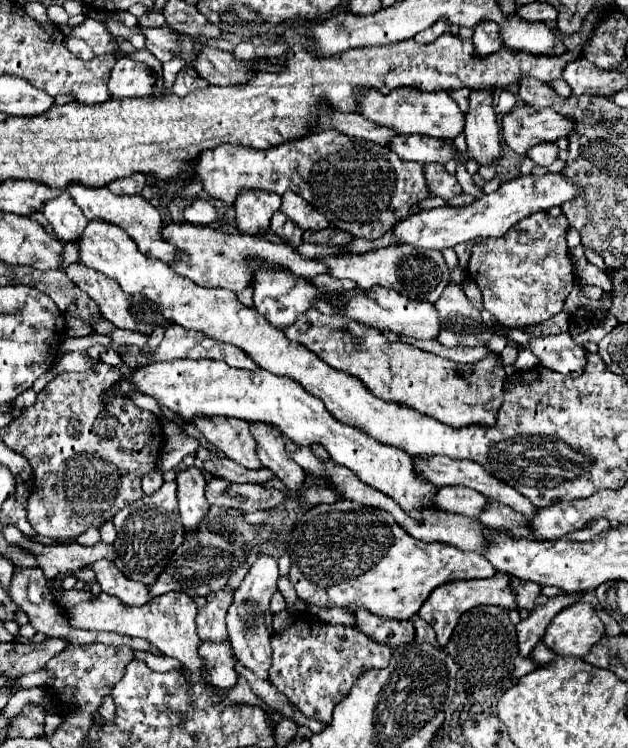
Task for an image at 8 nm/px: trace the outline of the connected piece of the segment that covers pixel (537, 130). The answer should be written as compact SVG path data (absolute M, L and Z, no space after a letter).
M518 106L504 116L502 126L506 144L514 152L526 154L536 144L568 138L574 132L576 122L570 116L554 112L552 108L538 110L532 106Z

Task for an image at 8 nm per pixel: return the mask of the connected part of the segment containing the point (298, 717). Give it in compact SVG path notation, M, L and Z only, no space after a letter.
M236 662L236 672L238 672L240 676L244 676L244 678L248 680L248 684L252 686L252 690L254 690L270 708L278 710L282 716L292 718L292 720L298 722L300 726L308 726L312 732L320 732L320 730L324 728L318 720L314 720L314 718L304 718L302 714L298 714L298 712L290 706L288 698L284 698L282 692L278 692L268 680L260 680L252 670L246 670L246 666L242 666L242 662Z

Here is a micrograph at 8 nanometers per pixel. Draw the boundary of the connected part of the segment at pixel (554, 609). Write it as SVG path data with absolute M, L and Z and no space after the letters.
M556 596L550 602L546 602L544 606L536 606L534 612L530 612L530 616L526 620L522 620L520 624L516 624L516 634L518 634L518 650L520 656L528 656L530 650L542 640L548 624L552 622L552 618L562 612L566 606L574 604L576 596Z

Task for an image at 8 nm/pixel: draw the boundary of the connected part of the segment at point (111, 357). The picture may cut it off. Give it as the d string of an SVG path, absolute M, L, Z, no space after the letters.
M113 349L104 350L100 354L100 359L111 366L118 368L120 372L122 372L124 378L130 378L130 376L132 376L132 370L126 370L126 365L122 362L118 353Z

